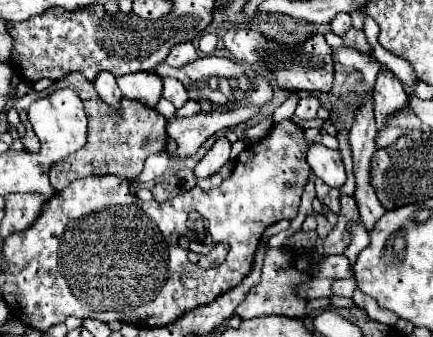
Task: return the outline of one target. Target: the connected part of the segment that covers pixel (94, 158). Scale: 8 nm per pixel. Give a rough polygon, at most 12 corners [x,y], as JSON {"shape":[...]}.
{"shape":[[80,72],[82,150],[50,166],[54,190],[86,176],[140,176],[164,150],[166,118],[125,97],[114,110]]}

